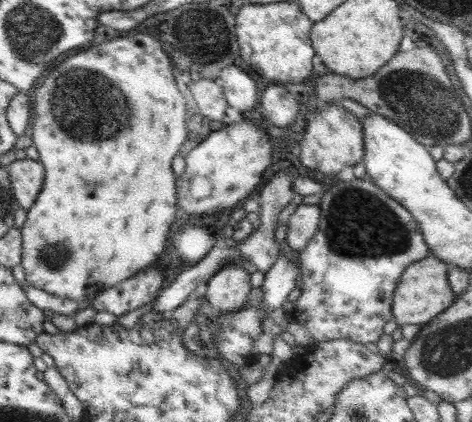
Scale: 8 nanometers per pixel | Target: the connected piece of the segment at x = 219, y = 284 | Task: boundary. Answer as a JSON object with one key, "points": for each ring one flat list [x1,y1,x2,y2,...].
{"points":[[229,262,225,264,218,272,207,280,207,291,205,293,206,299,209,303,213,304,215,309,217,309,220,315,225,315,226,313,236,312,240,310,243,306,250,303,249,292,252,287,250,285,250,274,245,269,245,266,238,264,237,262]]}

